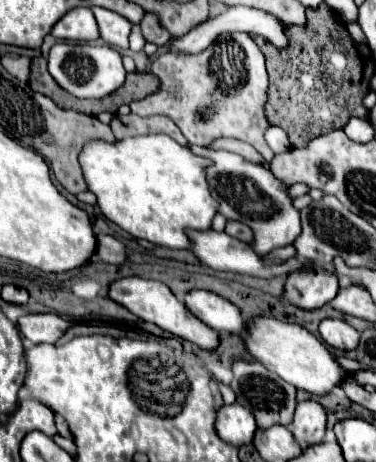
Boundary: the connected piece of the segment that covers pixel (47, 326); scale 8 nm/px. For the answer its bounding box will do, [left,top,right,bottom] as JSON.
[18,314,70,344]

